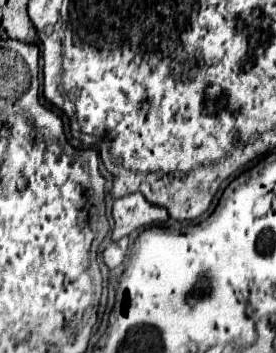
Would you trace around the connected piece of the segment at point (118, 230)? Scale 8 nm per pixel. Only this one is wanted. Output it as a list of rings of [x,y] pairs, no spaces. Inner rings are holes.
[[[131,193],[127,197],[121,197],[113,205],[113,241],[119,241],[121,237],[133,233],[137,227],[155,223],[155,221],[167,221],[169,213],[165,207],[157,207],[149,203],[141,193]]]

